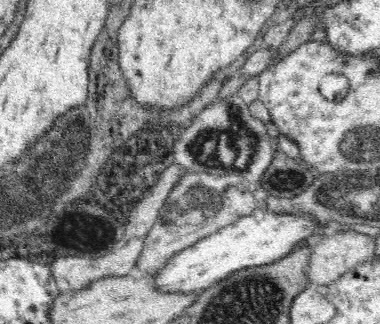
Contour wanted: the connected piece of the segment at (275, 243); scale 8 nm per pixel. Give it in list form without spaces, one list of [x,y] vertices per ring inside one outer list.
[[[256,207],[250,216],[244,216],[232,225],[218,228],[211,236],[202,238],[193,246],[174,254],[164,268],[153,273],[154,287],[164,293],[200,294],[240,269],[274,264],[282,260],[284,256],[292,254],[300,244],[309,244],[319,238],[320,230],[324,230],[320,221],[312,215],[300,213],[300,210],[293,210],[290,215],[278,215],[272,210],[264,212]]]

